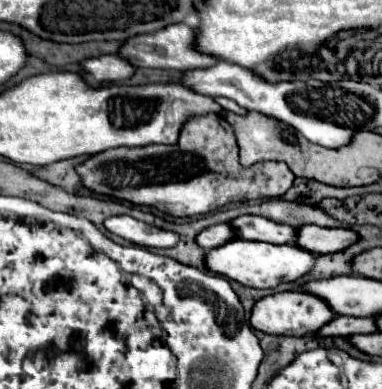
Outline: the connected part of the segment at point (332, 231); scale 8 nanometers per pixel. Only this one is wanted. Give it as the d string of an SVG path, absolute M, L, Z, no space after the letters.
M303 224L295 228L295 246L311 252L311 254L333 254L345 250L357 240L357 234L347 228L321 228Z

